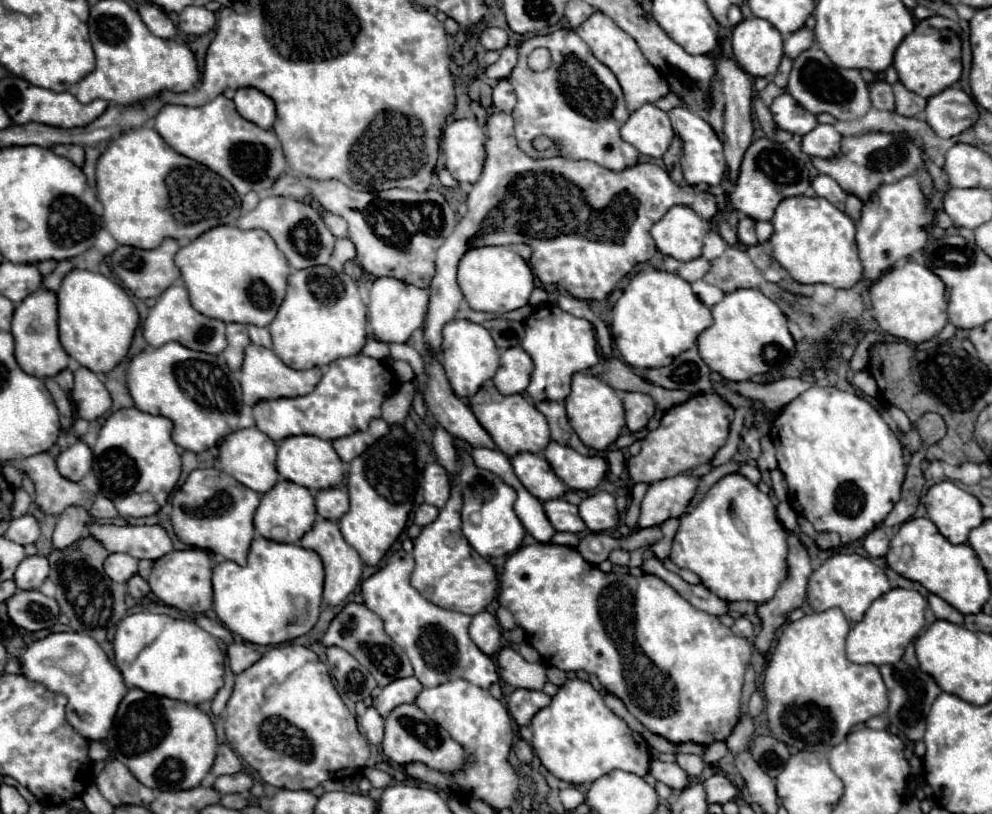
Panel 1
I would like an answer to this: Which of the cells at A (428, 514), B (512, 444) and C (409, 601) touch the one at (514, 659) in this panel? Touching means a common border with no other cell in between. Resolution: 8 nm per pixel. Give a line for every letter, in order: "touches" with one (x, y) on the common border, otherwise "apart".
A: apart
B: apart
C: touches (497, 670)

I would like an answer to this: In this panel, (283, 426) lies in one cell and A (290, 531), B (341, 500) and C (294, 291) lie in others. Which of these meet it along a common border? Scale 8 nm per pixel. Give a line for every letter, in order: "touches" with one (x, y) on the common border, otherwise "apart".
A: apart
B: apart
C: touches (341, 357)

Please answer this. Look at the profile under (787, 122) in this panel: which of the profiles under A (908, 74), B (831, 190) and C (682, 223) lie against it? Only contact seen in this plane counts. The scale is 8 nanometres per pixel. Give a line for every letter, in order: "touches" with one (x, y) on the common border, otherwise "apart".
A: apart
B: apart
C: apart

